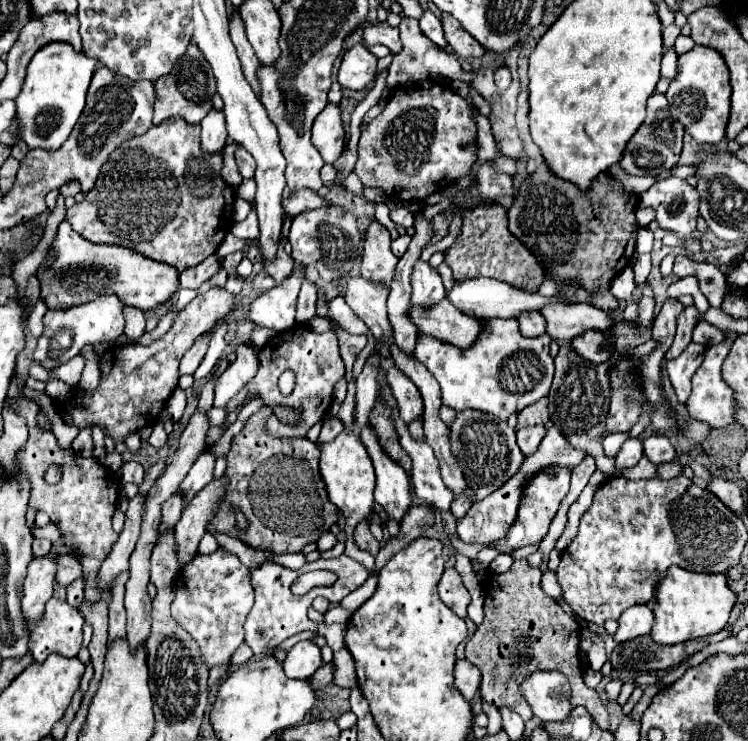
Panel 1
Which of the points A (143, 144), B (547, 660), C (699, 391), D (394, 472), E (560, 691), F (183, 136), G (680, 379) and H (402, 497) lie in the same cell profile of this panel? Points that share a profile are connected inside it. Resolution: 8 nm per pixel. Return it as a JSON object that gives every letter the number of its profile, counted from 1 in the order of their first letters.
{"A":1,"B":2,"C":3,"D":4,"E":5,"F":1,"G":6,"H":4}

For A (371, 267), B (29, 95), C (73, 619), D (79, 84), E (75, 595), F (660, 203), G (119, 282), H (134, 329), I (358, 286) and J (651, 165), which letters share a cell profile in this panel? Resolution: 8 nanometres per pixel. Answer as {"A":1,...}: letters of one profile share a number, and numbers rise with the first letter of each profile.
{"A":1,"B":2,"C":3,"D":2,"E":4,"F":5,"G":6,"H":7,"I":8,"J":9}

